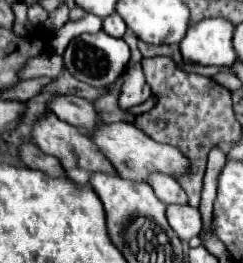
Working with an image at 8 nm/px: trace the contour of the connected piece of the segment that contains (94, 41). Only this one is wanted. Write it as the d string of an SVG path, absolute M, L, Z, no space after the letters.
M103 30L95 32L95 34L81 34L81 36L73 38L63 54L65 54L63 62L65 62L65 68L69 70L69 74L95 88L111 86L125 72L127 62L129 62L129 46L125 44L125 40L117 40L109 34L105 34Z

